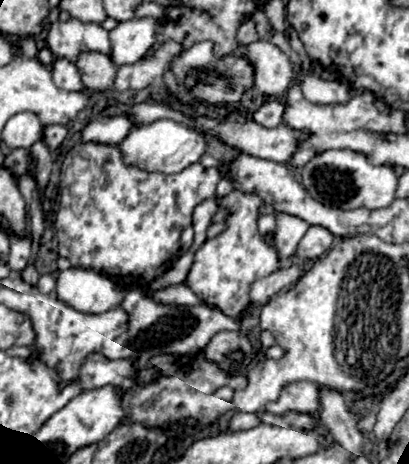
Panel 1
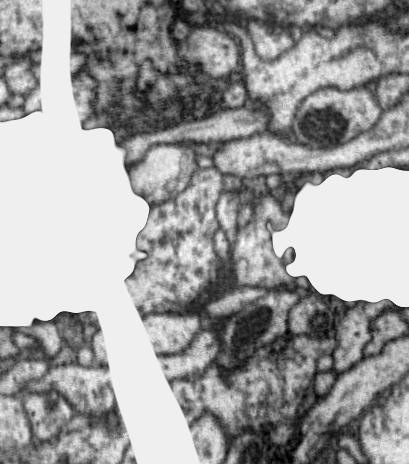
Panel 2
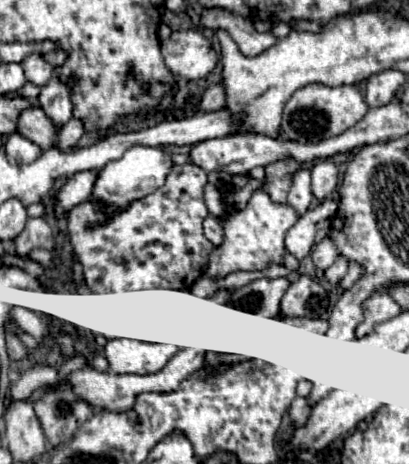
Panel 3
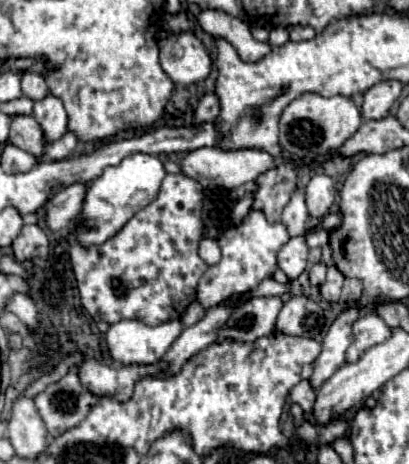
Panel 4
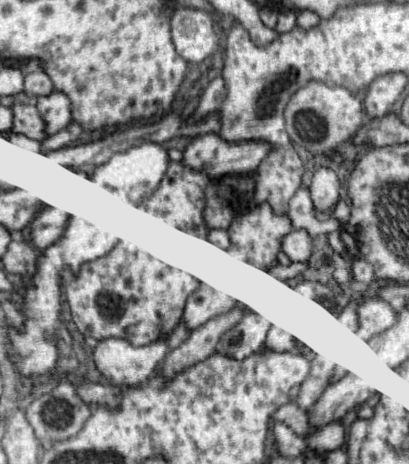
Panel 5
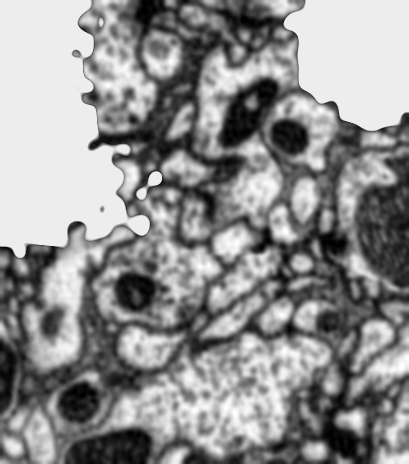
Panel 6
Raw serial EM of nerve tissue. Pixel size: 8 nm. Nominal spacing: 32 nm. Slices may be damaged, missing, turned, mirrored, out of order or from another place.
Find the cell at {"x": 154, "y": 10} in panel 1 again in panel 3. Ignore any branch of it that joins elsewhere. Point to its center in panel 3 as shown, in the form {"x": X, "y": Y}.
{"x": 58, "y": 58}

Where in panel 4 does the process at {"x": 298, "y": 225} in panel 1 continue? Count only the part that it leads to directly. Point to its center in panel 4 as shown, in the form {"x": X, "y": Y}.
{"x": 295, "y": 216}

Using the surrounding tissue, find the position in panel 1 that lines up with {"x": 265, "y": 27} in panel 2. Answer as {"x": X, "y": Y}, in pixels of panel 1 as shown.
{"x": 323, "y": 69}

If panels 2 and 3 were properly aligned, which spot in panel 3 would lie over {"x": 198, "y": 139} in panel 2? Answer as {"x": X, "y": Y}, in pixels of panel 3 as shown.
{"x": 179, "y": 138}

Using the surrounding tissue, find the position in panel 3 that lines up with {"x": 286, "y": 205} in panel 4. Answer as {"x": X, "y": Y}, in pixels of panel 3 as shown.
{"x": 290, "y": 191}

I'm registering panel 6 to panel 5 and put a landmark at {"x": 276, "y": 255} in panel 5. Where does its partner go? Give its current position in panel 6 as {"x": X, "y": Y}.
{"x": 282, "y": 270}

